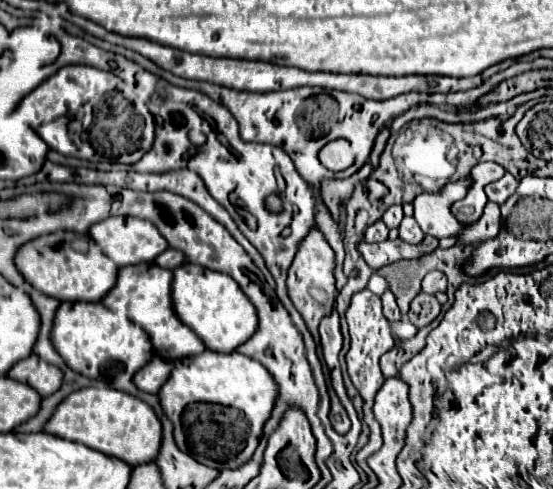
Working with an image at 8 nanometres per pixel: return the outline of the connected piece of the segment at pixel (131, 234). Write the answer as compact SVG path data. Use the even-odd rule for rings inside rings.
M108 217L96 223L94 227L90 227L90 235L96 239L100 249L110 259L114 259L120 267L154 261L160 253L168 249L168 241L162 237L158 227L148 219L140 219L140 217Z

